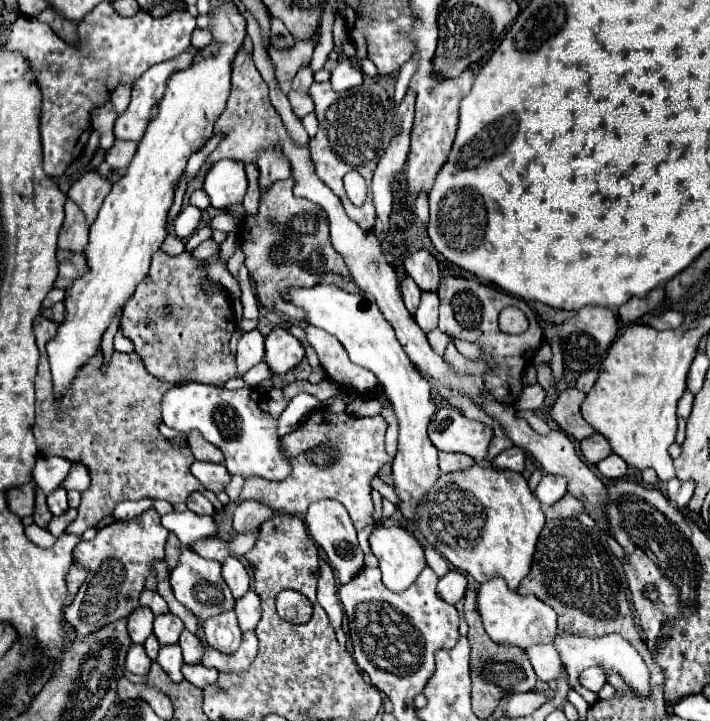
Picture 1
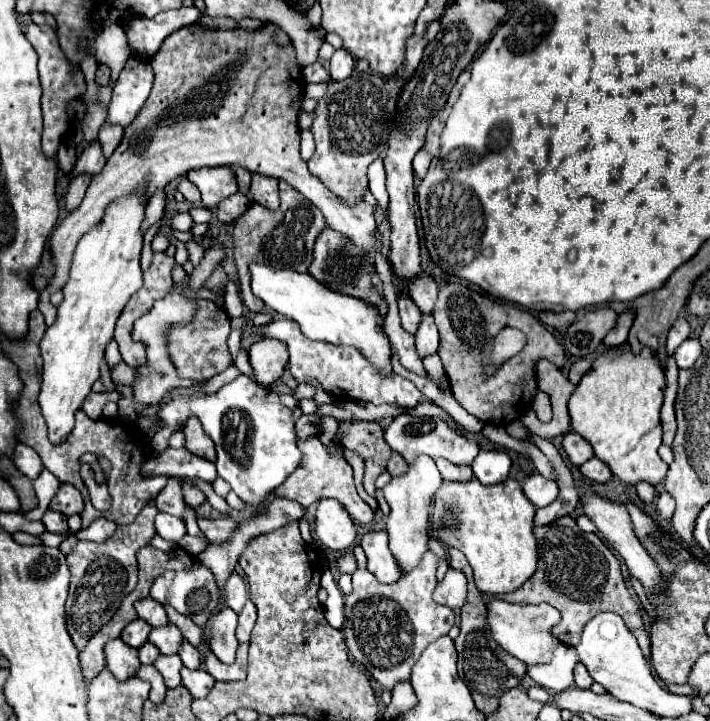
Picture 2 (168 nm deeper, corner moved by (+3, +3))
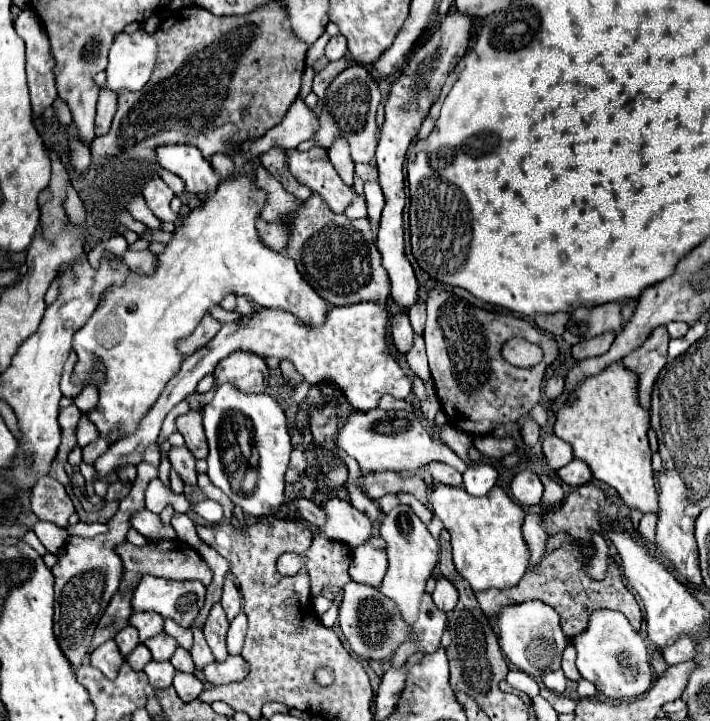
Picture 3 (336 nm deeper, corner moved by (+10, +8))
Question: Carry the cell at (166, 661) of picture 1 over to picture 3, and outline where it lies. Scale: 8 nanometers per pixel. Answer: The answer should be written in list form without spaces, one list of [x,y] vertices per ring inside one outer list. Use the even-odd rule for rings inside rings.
[[[150,661],[146,667],[144,667],[144,673],[148,675],[148,681],[154,689],[168,689],[172,685],[172,679],[174,679],[174,667],[170,661]]]

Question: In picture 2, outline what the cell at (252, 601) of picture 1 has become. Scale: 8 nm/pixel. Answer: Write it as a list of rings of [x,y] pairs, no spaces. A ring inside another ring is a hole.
[[[251,600],[245,602],[243,610],[239,612],[239,626],[237,626],[237,640],[243,644],[243,642],[249,642],[249,634],[253,630],[253,624],[257,620],[257,608]]]

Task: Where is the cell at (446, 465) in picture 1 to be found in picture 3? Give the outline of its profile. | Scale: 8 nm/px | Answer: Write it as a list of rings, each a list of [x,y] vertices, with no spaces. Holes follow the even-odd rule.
[[[430,463],[428,465],[428,473],[438,483],[452,485],[452,487],[460,487],[462,485],[462,475],[456,469],[452,469],[450,465],[446,465],[446,463]]]

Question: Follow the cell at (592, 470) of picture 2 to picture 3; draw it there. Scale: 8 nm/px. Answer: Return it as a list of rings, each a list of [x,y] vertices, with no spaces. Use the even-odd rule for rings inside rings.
[[[572,459],[568,465],[560,467],[556,471],[558,479],[570,487],[580,487],[580,485],[586,485],[590,479],[592,479],[592,473],[588,469],[586,463],[578,461],[578,459]]]

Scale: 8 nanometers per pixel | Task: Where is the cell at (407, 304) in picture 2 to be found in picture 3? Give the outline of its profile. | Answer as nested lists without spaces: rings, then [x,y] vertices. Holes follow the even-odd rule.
[[[396,313],[390,321],[390,337],[392,337],[392,343],[396,347],[396,351],[400,355],[406,355],[408,349],[412,347],[412,341],[414,341],[414,331],[410,327],[410,321],[406,317],[406,313]]]

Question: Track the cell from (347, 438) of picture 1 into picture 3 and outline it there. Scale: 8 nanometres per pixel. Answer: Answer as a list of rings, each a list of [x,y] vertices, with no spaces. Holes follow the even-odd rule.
[[[336,463],[336,467],[332,467],[330,469],[330,473],[326,475],[326,485],[328,487],[342,487],[344,483],[346,483],[346,479],[348,479],[348,469],[346,469],[346,465],[338,465]]]

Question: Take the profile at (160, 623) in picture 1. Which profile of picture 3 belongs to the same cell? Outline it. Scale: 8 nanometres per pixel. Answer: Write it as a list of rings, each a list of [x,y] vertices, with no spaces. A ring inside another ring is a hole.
[[[160,633],[152,639],[148,639],[144,645],[150,649],[154,661],[168,661],[172,657],[172,653],[176,651],[176,647],[178,647],[176,641],[172,637],[168,637],[166,633]]]

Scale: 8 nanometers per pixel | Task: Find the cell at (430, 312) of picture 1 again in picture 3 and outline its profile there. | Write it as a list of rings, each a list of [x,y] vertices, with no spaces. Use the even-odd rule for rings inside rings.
[[[420,335],[414,337],[414,347],[408,351],[406,361],[410,365],[410,369],[414,371],[416,377],[420,377],[424,383],[430,379],[430,369],[428,369],[428,359],[426,359],[426,351],[424,351],[424,339]]]

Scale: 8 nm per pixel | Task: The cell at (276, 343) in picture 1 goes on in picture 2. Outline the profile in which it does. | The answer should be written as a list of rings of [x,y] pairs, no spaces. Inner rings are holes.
[[[261,338],[249,348],[249,362],[255,370],[257,382],[269,386],[283,374],[287,366],[287,348],[275,338]]]

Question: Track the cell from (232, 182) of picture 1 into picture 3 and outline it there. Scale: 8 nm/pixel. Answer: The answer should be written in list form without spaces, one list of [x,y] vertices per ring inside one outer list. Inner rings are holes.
[[[160,145],[156,147],[156,163],[178,175],[190,193],[212,193],[216,191],[216,183],[220,183],[210,161],[192,145]]]

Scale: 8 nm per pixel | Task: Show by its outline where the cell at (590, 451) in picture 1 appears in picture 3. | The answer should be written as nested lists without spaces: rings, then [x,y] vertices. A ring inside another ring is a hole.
[[[548,435],[544,439],[542,451],[544,451],[544,459],[546,459],[550,469],[560,469],[574,459],[572,447],[568,443],[564,443],[562,439],[558,439],[556,435]]]

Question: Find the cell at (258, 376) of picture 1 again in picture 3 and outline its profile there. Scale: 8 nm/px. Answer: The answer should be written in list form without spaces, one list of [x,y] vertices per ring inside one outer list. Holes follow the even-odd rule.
[[[106,437],[94,439],[92,443],[88,443],[88,445],[82,449],[82,459],[84,459],[84,463],[92,465],[102,453],[106,453],[108,447],[110,447],[110,445],[108,445],[108,439],[106,439]]]

